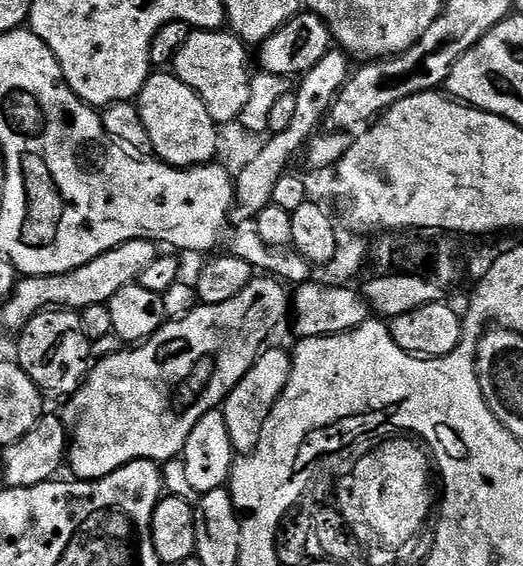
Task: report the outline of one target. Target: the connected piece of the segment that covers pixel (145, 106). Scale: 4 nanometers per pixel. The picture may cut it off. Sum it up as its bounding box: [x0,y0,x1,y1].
[138,70,220,168]

